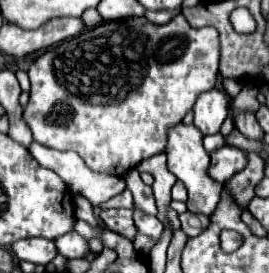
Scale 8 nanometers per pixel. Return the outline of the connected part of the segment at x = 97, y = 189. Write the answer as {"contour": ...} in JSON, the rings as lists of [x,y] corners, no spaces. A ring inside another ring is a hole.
{"contour":[[[32,142],[28,150],[42,166],[54,170],[72,192],[86,196],[96,208],[126,188],[124,178],[88,170],[76,152],[50,150],[38,142]]]}

